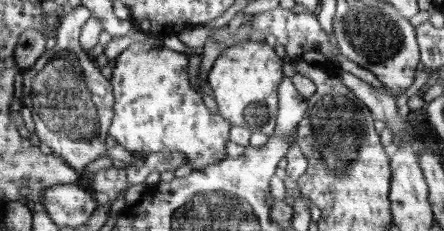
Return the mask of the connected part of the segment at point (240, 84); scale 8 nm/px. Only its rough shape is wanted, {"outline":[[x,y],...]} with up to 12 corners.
{"outline":[[248,39],[225,48],[207,78],[215,110],[272,134],[282,58]]}

